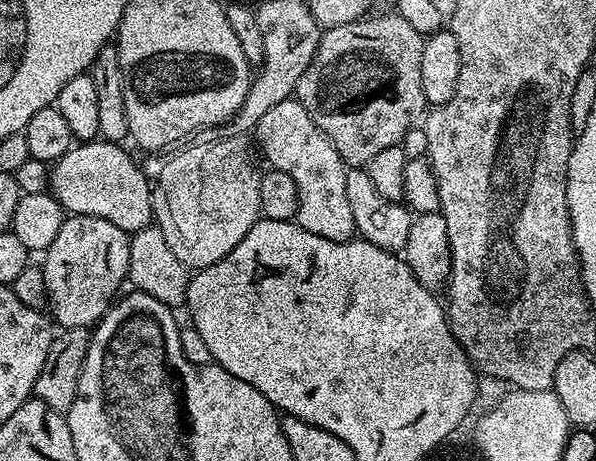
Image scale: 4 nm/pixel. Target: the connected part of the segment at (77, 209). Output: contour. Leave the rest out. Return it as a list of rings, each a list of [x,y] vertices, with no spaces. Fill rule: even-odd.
[[[82,141],[71,146],[59,159],[54,160],[49,168],[49,194],[62,206],[63,212],[70,215],[91,215],[104,221],[112,221],[116,229],[124,229],[133,233],[151,226],[154,215],[154,195],[150,192],[151,180],[148,178],[143,164],[137,163],[122,143],[109,141]]]

